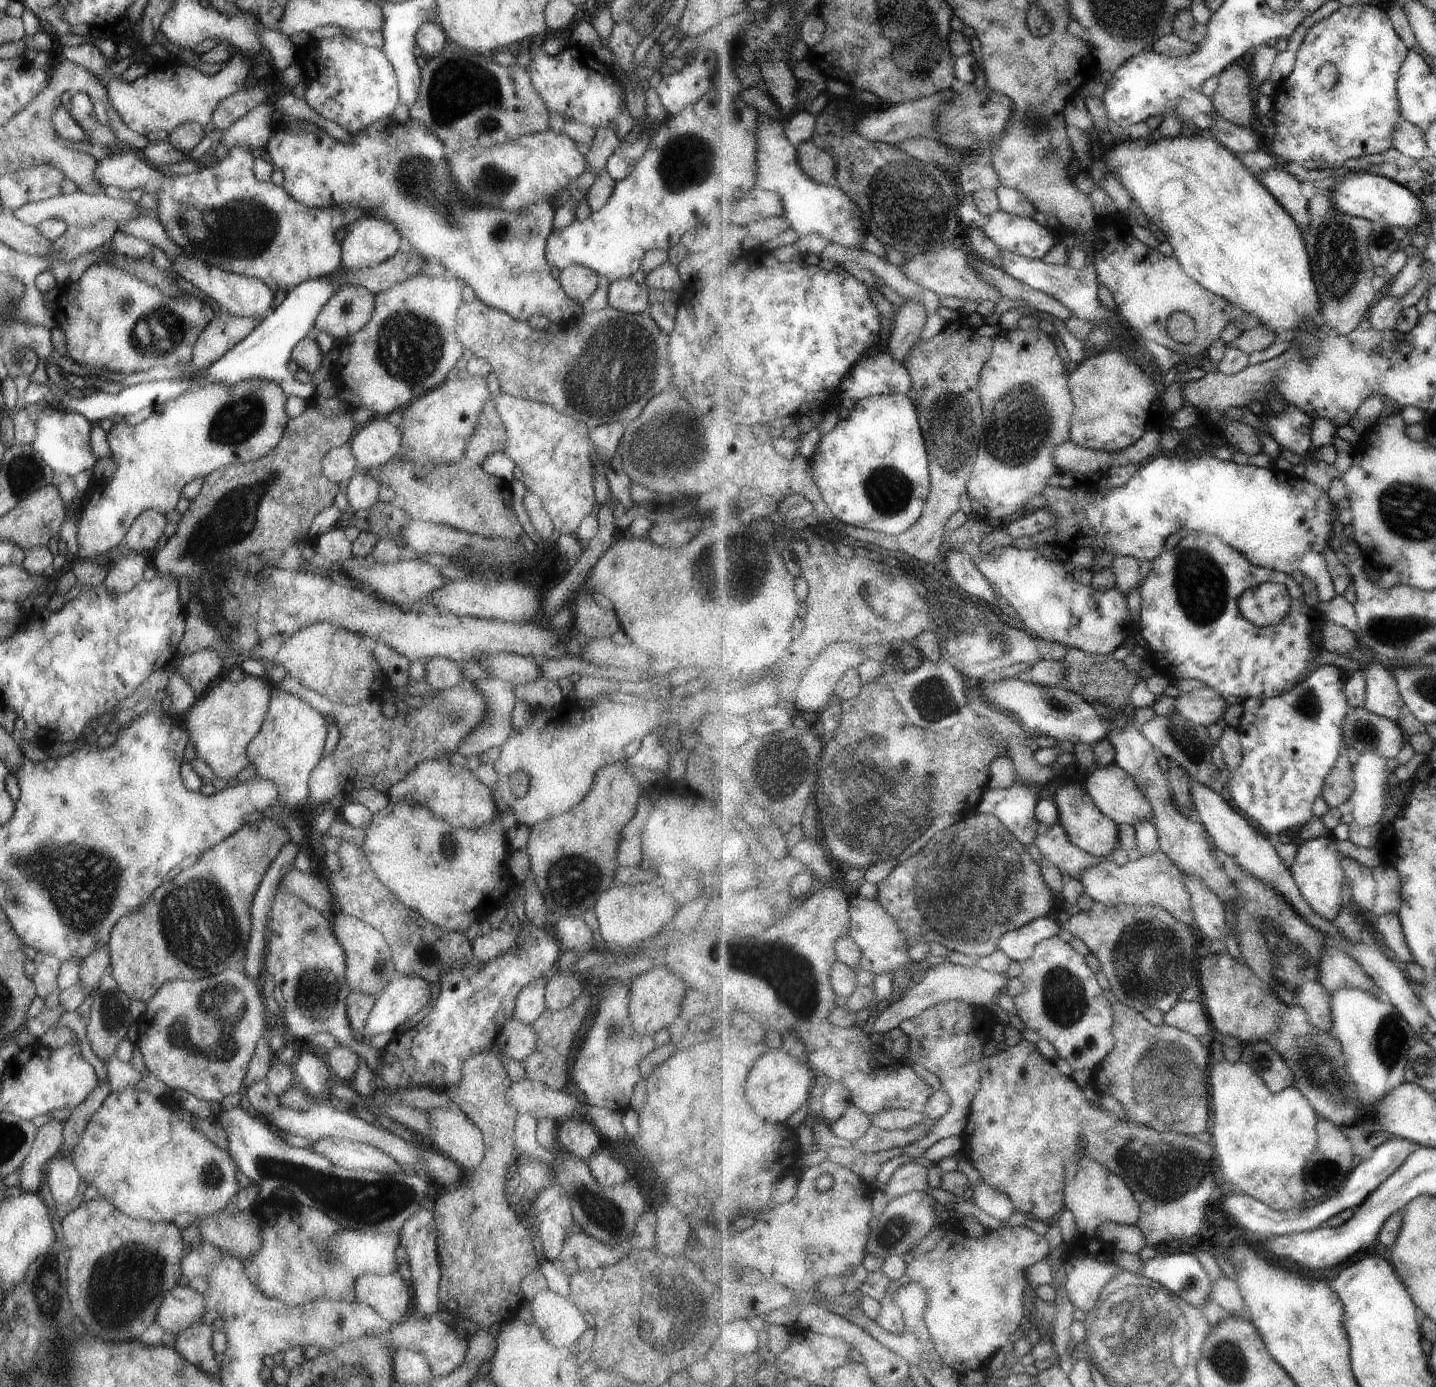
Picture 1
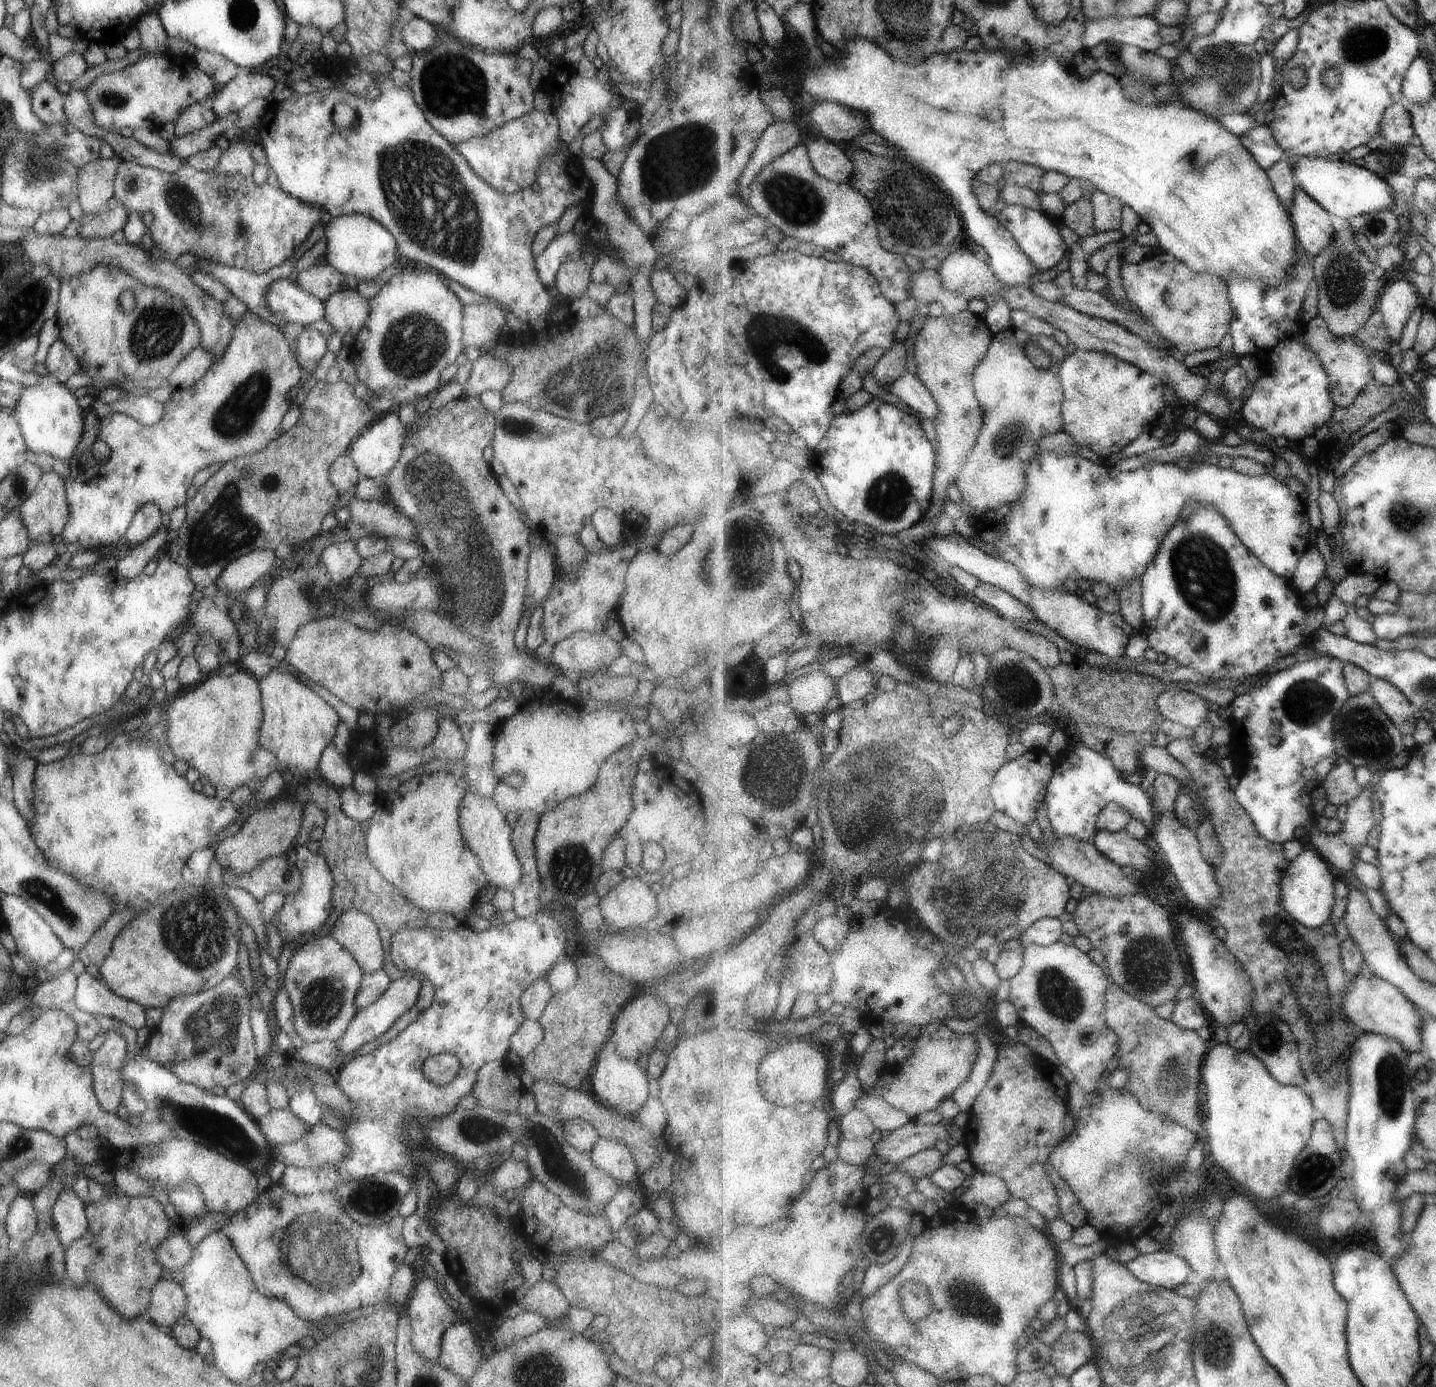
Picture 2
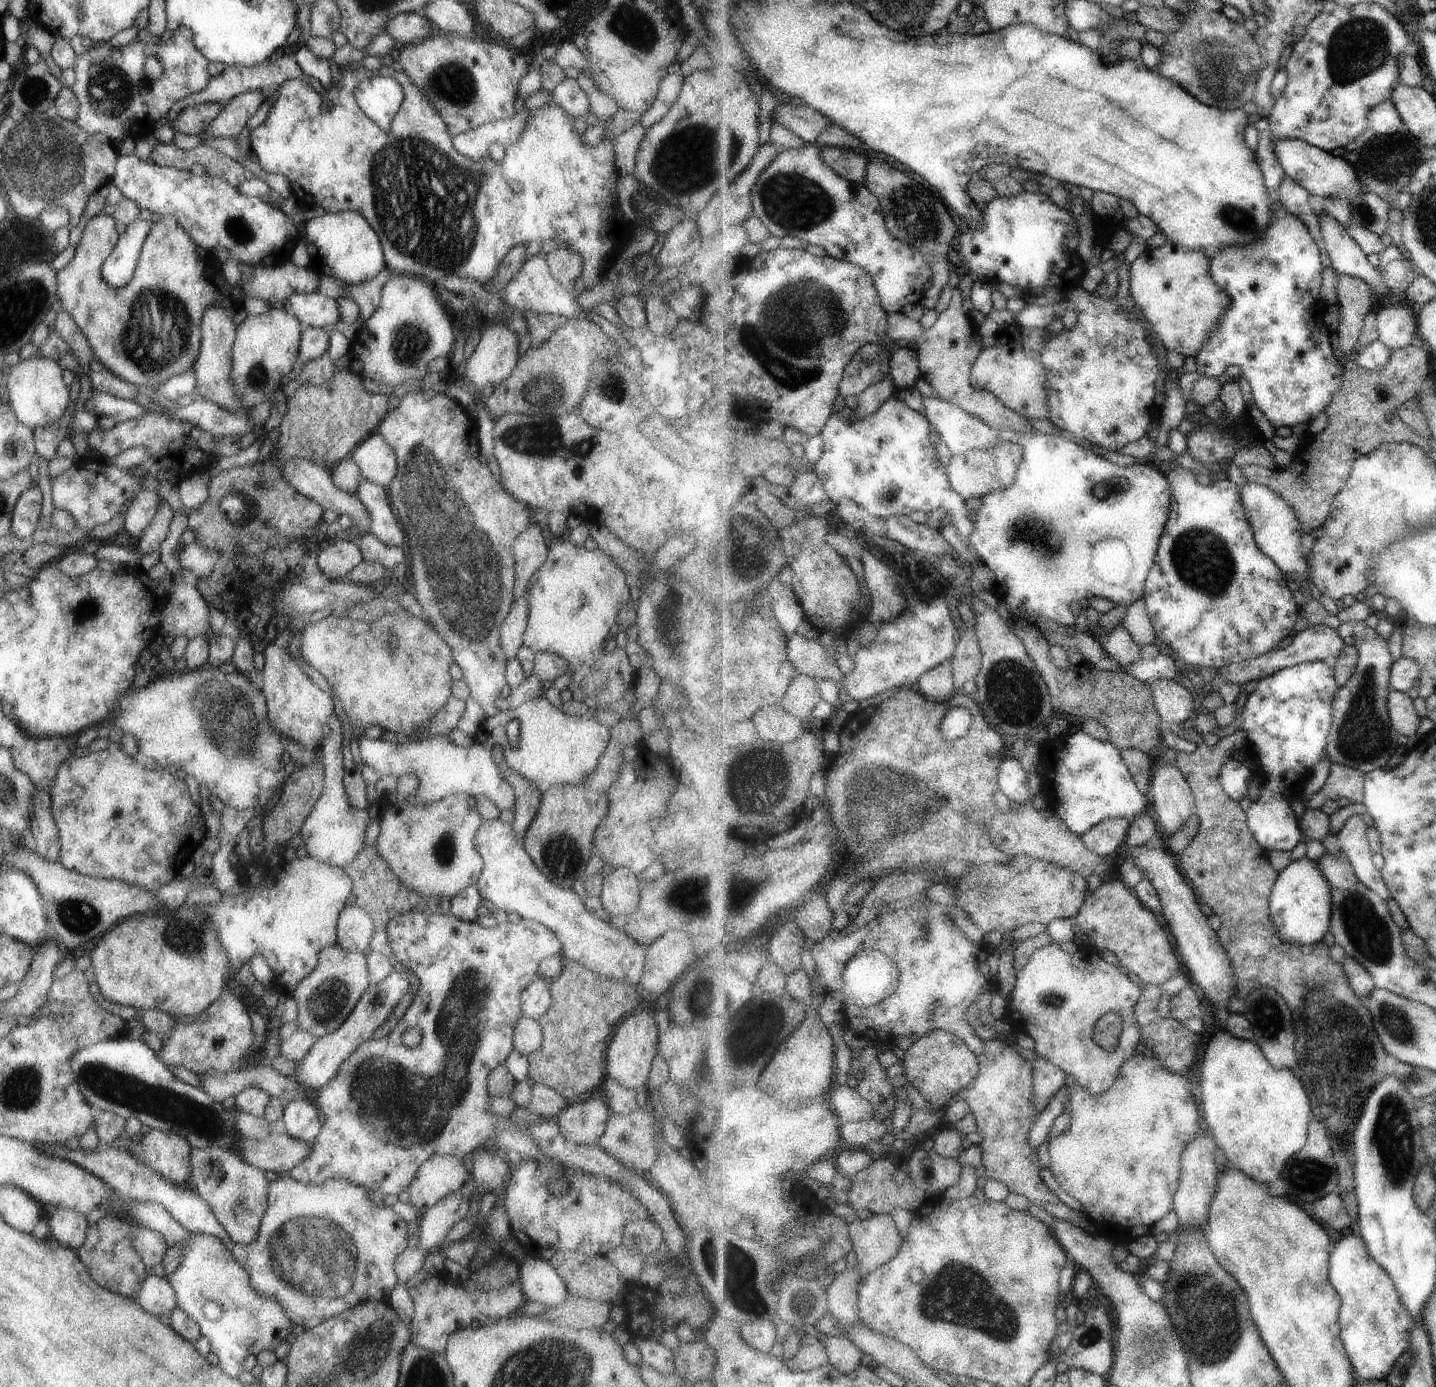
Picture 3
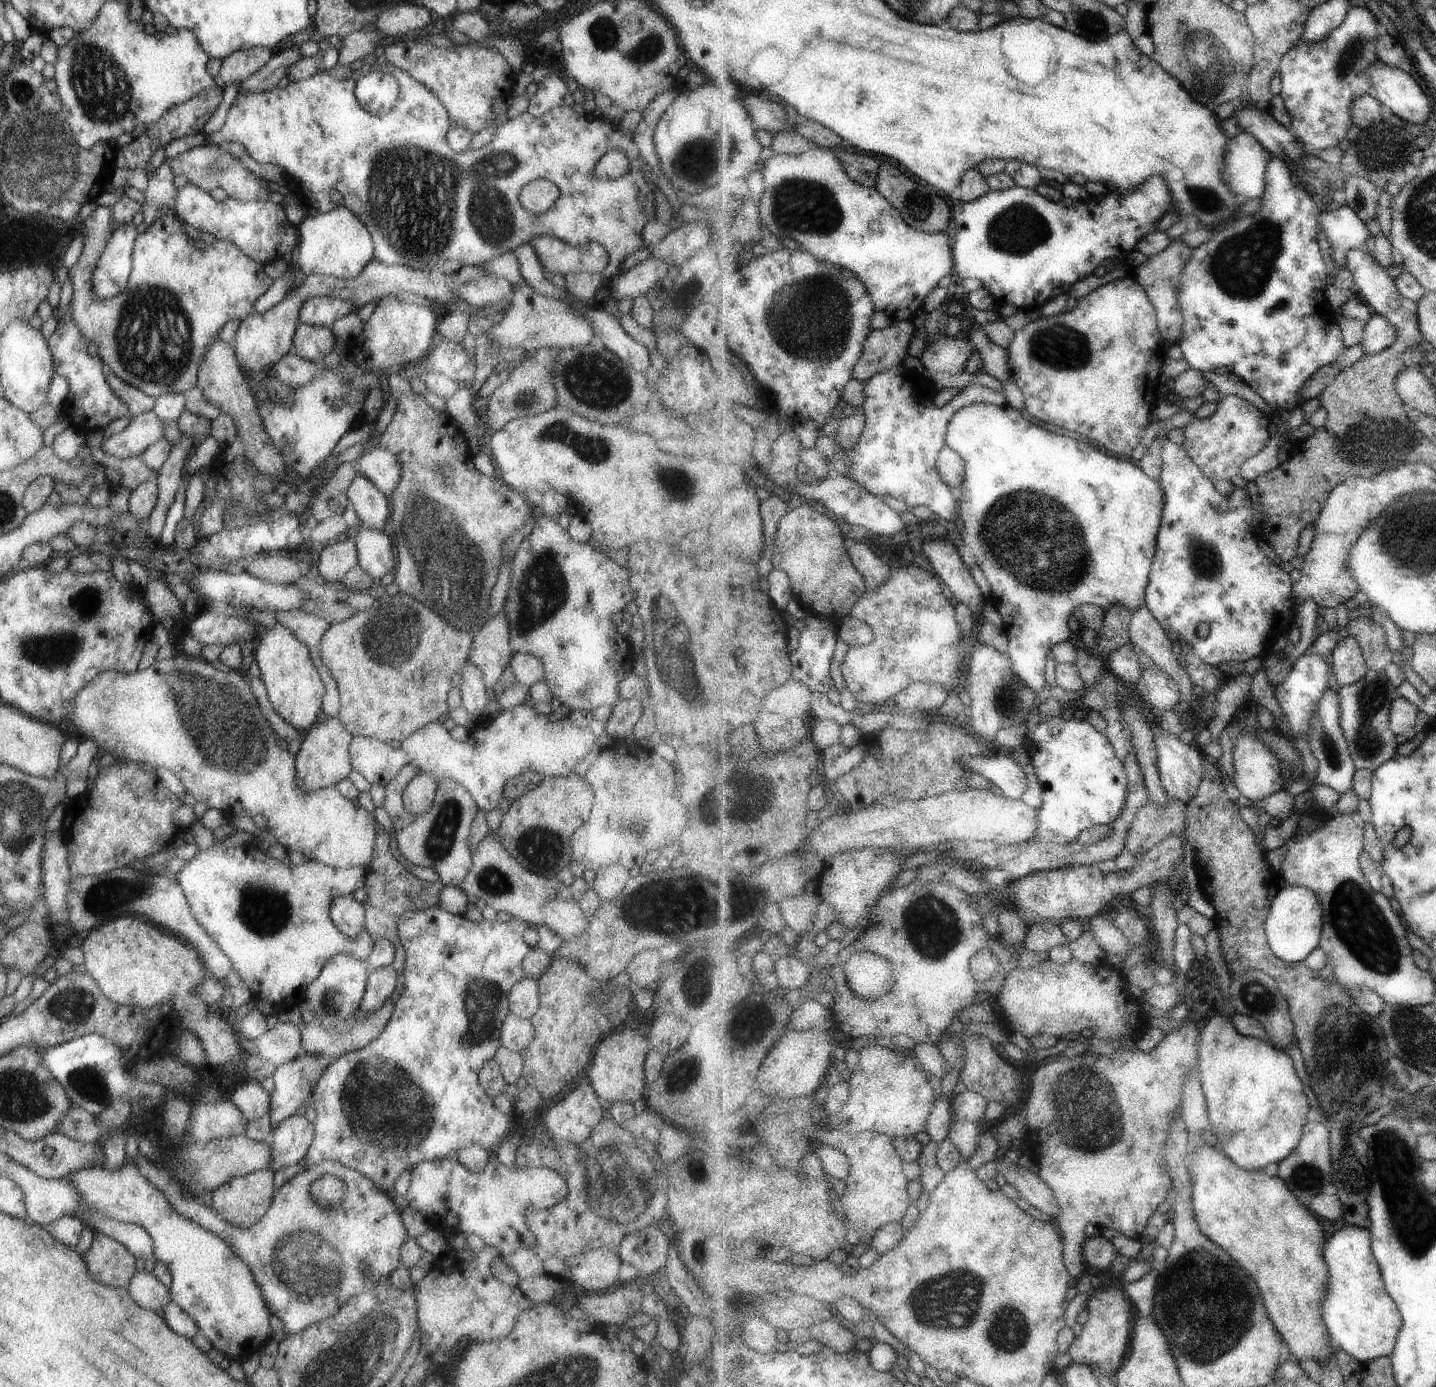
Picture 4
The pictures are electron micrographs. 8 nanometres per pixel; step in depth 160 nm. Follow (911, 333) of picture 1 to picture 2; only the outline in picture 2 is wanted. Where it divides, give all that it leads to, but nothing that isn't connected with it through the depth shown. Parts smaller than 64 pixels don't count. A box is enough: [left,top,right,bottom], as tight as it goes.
[872,337,909,390]

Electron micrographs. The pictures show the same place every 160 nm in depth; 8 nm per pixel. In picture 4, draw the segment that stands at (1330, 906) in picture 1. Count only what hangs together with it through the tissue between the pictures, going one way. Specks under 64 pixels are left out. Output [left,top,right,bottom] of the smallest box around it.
[1266,884,1325,963]

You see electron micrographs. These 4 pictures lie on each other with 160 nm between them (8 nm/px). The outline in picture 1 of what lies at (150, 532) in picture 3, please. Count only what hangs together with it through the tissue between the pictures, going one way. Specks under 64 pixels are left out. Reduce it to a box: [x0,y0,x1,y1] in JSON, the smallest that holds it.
[103,552,145,594]

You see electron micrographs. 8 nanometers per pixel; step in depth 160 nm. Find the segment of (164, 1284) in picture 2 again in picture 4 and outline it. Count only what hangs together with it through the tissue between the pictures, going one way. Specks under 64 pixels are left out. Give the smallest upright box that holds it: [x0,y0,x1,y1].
[125,1270,170,1313]

